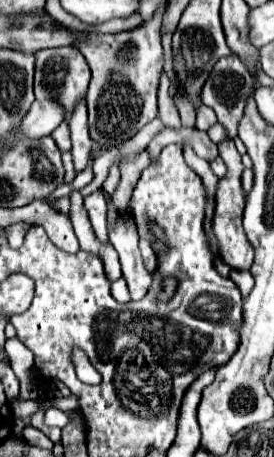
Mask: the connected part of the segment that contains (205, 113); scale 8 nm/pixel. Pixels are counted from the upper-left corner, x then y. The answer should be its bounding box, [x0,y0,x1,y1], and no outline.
[197,107,217,131]

